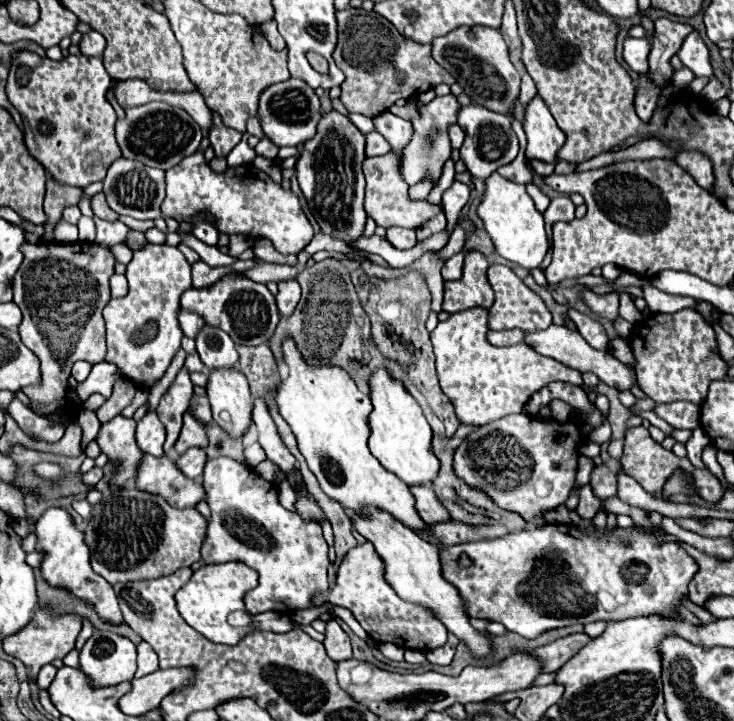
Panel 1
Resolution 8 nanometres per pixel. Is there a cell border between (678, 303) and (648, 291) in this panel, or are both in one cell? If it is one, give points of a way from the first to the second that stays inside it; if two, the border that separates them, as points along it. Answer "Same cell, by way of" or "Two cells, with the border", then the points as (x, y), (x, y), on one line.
Same cell, by way of (663, 298)

